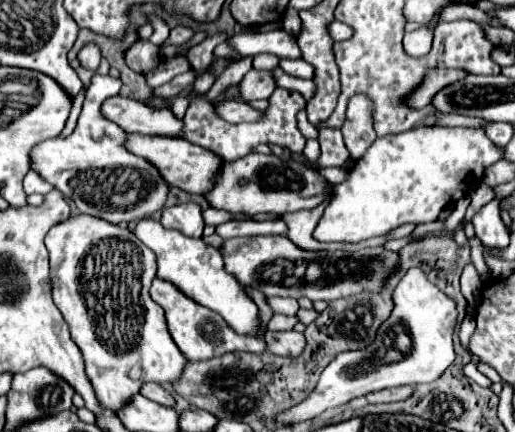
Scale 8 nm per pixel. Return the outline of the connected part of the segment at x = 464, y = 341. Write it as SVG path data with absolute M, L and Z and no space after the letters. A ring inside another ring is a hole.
M465 315L465 319L463 319L463 323L461 323L461 327L459 327L459 341L461 341L461 345L463 345L463 349L471 355L471 361L473 363L479 363L479 359L477 357L473 357L473 353L469 351L469 337L473 335L473 331L475 331L475 321L473 321L473 317L469 317L469 315Z

